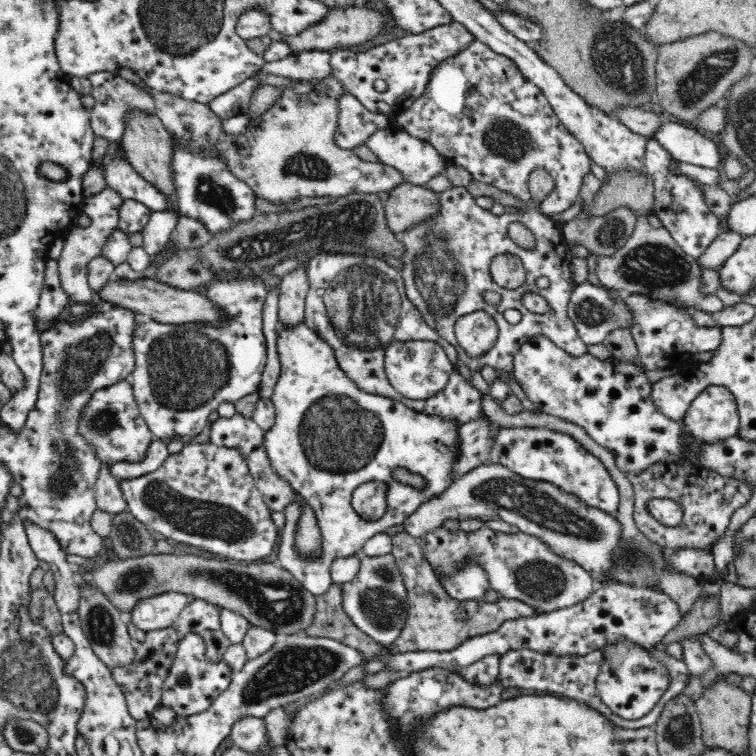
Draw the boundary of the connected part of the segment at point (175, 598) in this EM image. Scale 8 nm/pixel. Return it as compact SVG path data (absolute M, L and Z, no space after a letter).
M164 592L140 600L132 608L132 622L144 632L156 632L170 628L178 616L188 608L190 598L182 592Z

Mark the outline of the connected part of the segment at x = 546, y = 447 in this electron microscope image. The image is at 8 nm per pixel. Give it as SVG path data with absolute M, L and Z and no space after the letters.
M502 428L498 430L494 448L488 458L490 464L502 464L510 472L524 476L526 480L550 482L556 488L576 494L592 508L604 510L616 516L620 506L620 492L604 462L592 452L584 450L572 436L546 430L546 428Z

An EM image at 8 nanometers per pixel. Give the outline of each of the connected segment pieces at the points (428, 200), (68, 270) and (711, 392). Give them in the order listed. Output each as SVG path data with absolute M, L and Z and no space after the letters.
M402 184L394 192L390 192L388 202L384 204L386 222L394 234L402 234L412 224L418 224L424 218L436 214L438 214L436 192L430 192L424 186L416 184Z
M106 186L102 192L98 192L92 198L84 200L84 208L82 212L86 212L92 218L92 226L88 228L78 228L72 226L72 230L66 234L64 238L64 250L58 258L58 268L60 268L60 284L62 288L68 292L70 300L76 300L78 304L90 304L94 290L88 284L88 262L92 262L92 258L100 256L100 248L104 246L106 238L118 228L120 222L120 206L122 206L124 198L120 192L116 192L112 186Z
M708 386L688 408L686 428L694 438L714 444L740 432L740 412L736 396L724 386Z

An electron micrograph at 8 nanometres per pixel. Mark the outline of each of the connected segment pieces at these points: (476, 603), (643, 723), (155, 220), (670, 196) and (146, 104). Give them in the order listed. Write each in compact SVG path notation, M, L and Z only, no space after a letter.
M408 532L392 538L394 550L392 558L396 568L404 580L408 592L408 620L398 640L388 648L390 654L406 654L406 652L452 652L468 638L484 636L496 632L504 622L516 620L520 616L536 616L532 608L516 600L504 600L498 604L490 604L484 600L454 600L448 594L448 588L434 576L432 568L426 564L424 554L420 550L420 540L412 538Z
M654 646L654 648L650 648L650 654L652 654L654 660L660 660L660 662L670 670L670 674L672 674L672 684L668 686L668 690L666 690L662 702L660 702L656 708L652 708L652 712L650 712L648 716L644 716L644 718L640 718L640 720L636 720L636 722L630 722L630 720L624 720L624 718L616 716L616 714L602 702L602 698L600 698L600 694L598 694L596 682L598 682L600 666L604 664L604 654L602 654L602 650L590 652L590 654L586 654L586 656L576 656L576 658L558 658L558 656L554 656L554 654L538 654L538 652L526 650L526 648L524 648L524 650L512 650L512 652L504 654L504 656L500 656L500 684L506 686L506 688L528 688L528 690L550 692L550 694L554 694L556 698L580 700L580 702L592 706L594 710L602 712L608 720L612 720L612 722L614 722L616 726L620 726L620 728L654 728L656 722L658 722L658 718L660 718L660 714L662 714L662 710L664 710L664 706L666 706L670 700L674 700L674 698L678 698L680 694L684 694L686 686L692 682L692 676L690 676L690 670L688 670L686 662L680 662L680 660L672 658L672 656L666 654L666 650L664 650L664 652L662 652L662 650L664 650L664 648Z
M152 212L142 234L144 234L144 250L154 258L164 252L164 248L170 244L172 234L176 232L180 214L178 212Z
M648 138L648 148L646 148L646 174L652 174L654 188L656 188L656 204L654 204L654 214L662 220L664 228L672 234L672 238L680 244L680 248L694 256L696 260L708 250L708 246L718 238L718 234L724 230L724 220L720 216L714 216L702 200L702 194L698 192L698 182L682 176L682 174L670 174L670 162L674 158L654 140Z
M98 72L96 76L88 76L88 80L94 86L92 98L96 100L94 112L92 112L92 132L96 134L96 138L104 138L108 142L120 142L124 134L124 116L130 114L134 108L156 114L152 92L146 86L134 84L128 78L120 76L118 72Z

